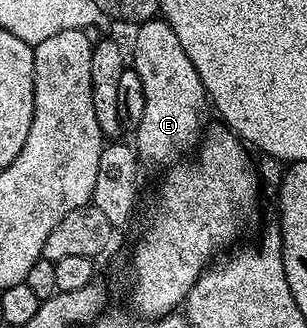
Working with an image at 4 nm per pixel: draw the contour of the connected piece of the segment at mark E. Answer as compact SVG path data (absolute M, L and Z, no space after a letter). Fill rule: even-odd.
M155 17L137 24L135 31L132 70L140 77L140 85L144 85L144 117L140 117L135 134L138 136L132 143L143 164L174 165L197 148L204 134L202 110L208 107L208 96L196 65L188 61L188 53L184 53L176 33L172 33L172 25Z

